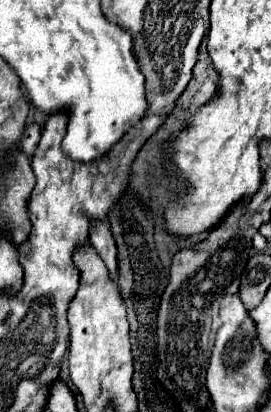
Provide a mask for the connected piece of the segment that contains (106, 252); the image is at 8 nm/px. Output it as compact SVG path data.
M95 222L91 226L89 240L91 240L91 246L97 250L97 254L101 256L101 260L105 262L105 266L109 268L111 280L115 280L117 278L117 248L115 248L115 240L109 230L109 224Z

